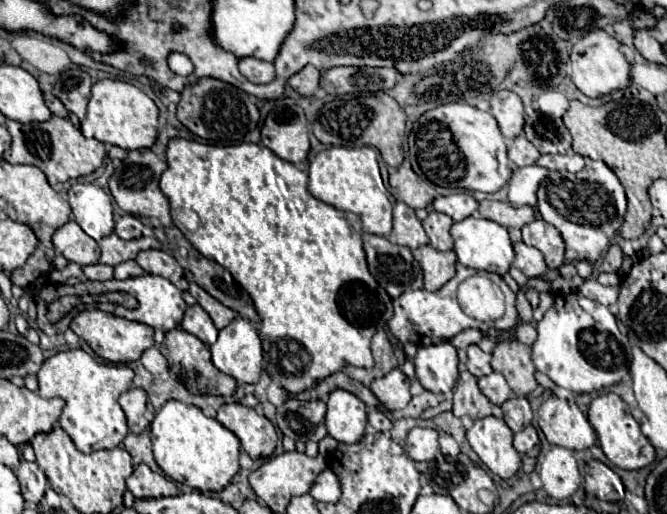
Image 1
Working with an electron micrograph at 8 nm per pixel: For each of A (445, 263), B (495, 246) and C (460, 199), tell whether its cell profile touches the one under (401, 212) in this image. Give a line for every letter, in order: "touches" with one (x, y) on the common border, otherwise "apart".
A: touches (420, 246)
B: apart
C: apart

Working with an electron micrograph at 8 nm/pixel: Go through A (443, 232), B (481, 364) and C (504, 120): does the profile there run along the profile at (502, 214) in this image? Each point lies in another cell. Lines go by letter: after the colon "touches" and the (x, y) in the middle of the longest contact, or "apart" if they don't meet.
A: apart
B: apart
C: apart

